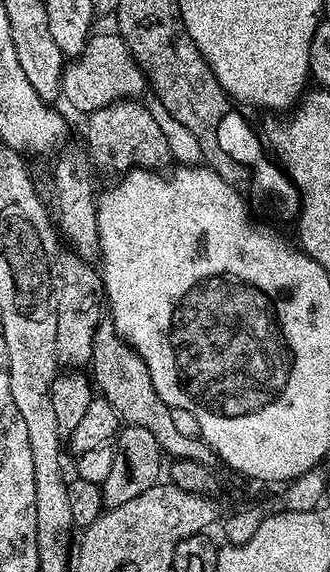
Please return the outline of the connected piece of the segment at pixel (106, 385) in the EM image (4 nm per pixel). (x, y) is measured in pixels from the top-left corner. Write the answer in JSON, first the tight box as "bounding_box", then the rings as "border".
{"bounding_box":[90,321,214,464],"border":[[[101,321],[94,333],[94,349],[90,364],[90,379],[95,390],[120,414],[121,420],[129,427],[148,429],[158,441],[161,452],[169,455],[169,460],[193,459],[199,463],[211,464],[214,456],[211,447],[199,437],[182,437],[182,432],[174,426],[170,418],[172,408],[154,389],[154,381],[150,381],[150,369],[146,369],[146,361],[138,357],[136,350],[129,345],[110,321]]]}

